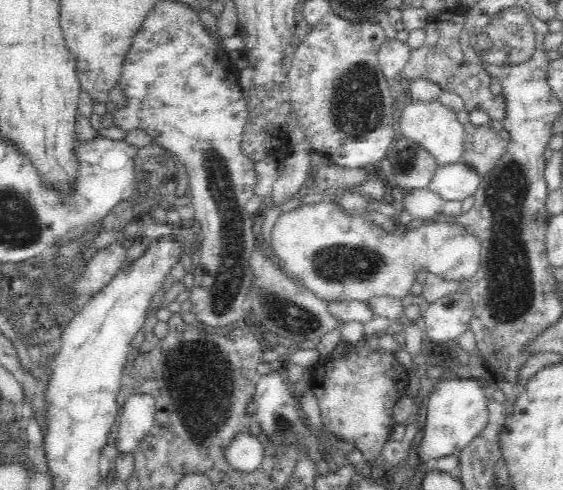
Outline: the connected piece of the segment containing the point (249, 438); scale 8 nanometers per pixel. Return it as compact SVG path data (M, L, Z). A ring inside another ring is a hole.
M240 432L224 446L224 459L232 468L251 473L261 465L265 450L264 443L258 437Z

